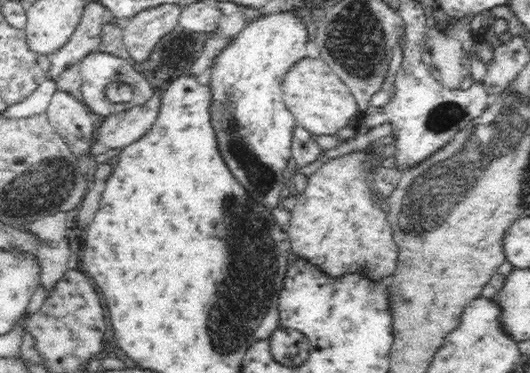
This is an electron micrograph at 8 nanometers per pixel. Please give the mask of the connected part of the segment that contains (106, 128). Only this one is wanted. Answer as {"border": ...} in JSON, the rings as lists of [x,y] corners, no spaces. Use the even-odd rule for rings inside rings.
{"border":[[[157,93],[140,106],[133,106],[130,110],[105,118],[96,131],[95,148],[122,150],[125,146],[136,142],[152,128],[159,114],[160,106],[161,96]]]}

